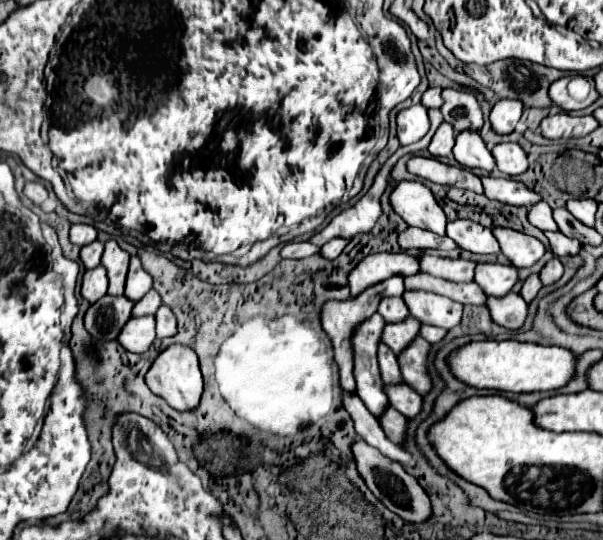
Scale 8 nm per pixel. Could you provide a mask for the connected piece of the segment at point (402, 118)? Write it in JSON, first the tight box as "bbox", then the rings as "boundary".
{"bbox":[396,104,430,146],"boundary":[[[416,104],[412,108],[402,110],[396,116],[396,122],[398,122],[398,140],[404,146],[422,140],[430,130],[428,110],[422,104]]]}

